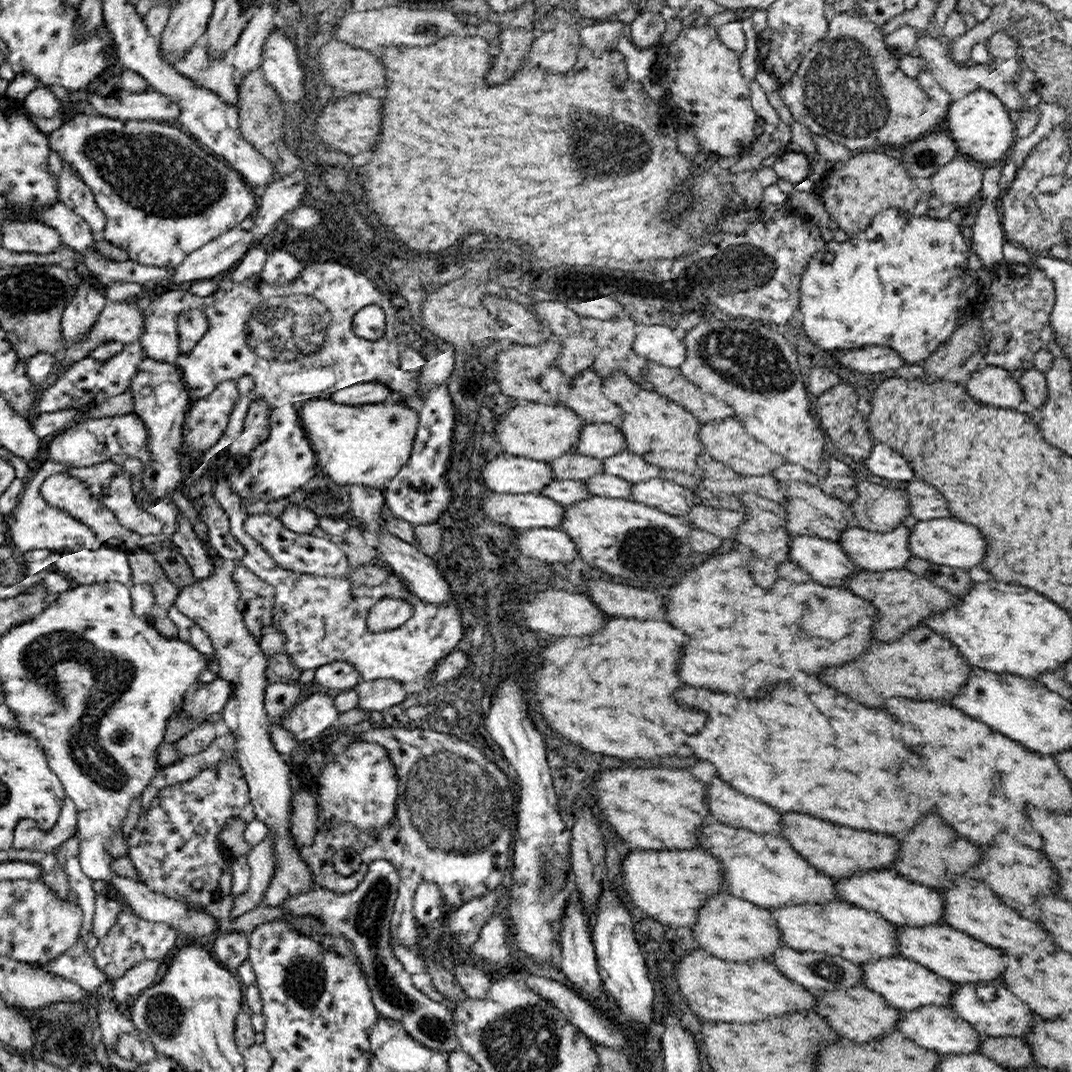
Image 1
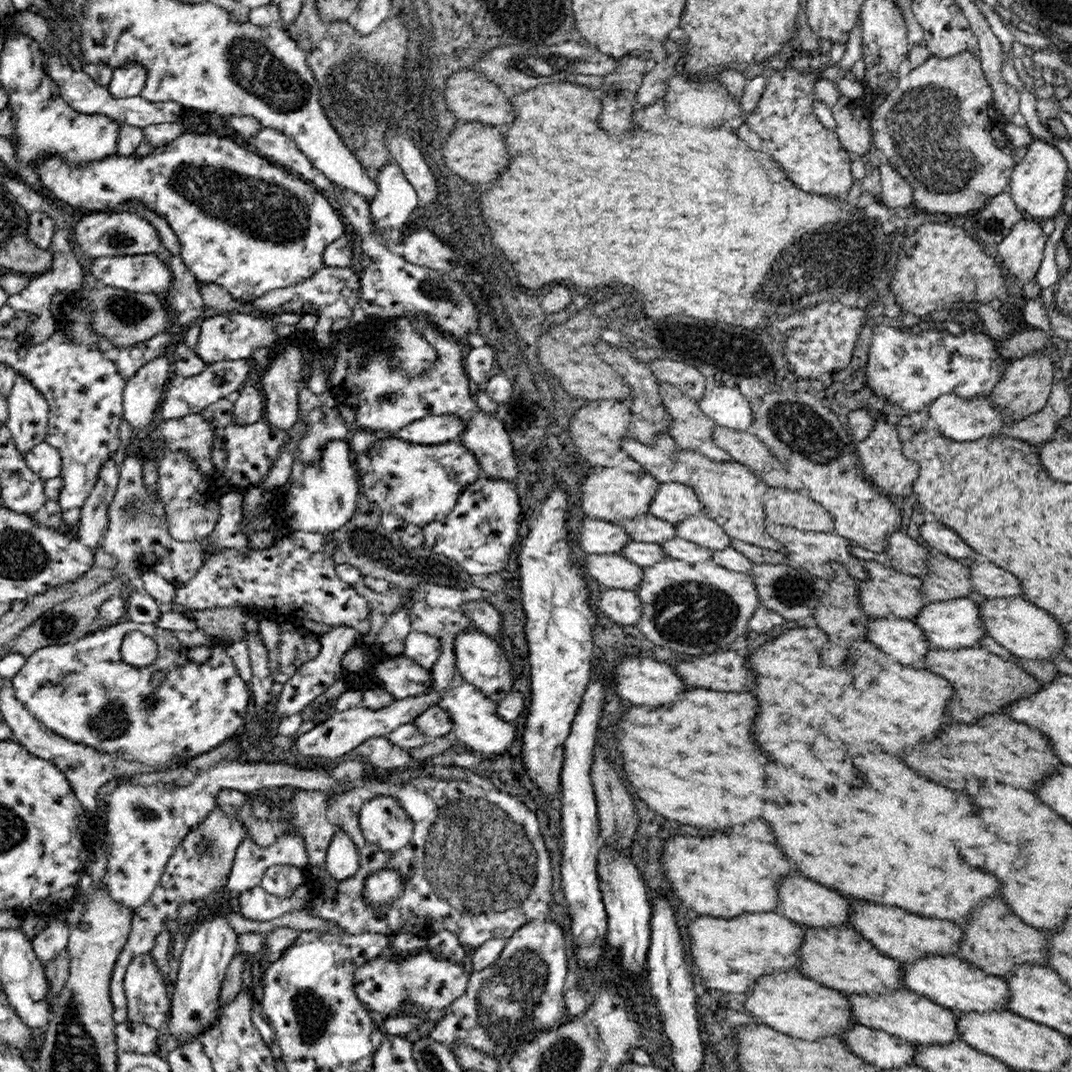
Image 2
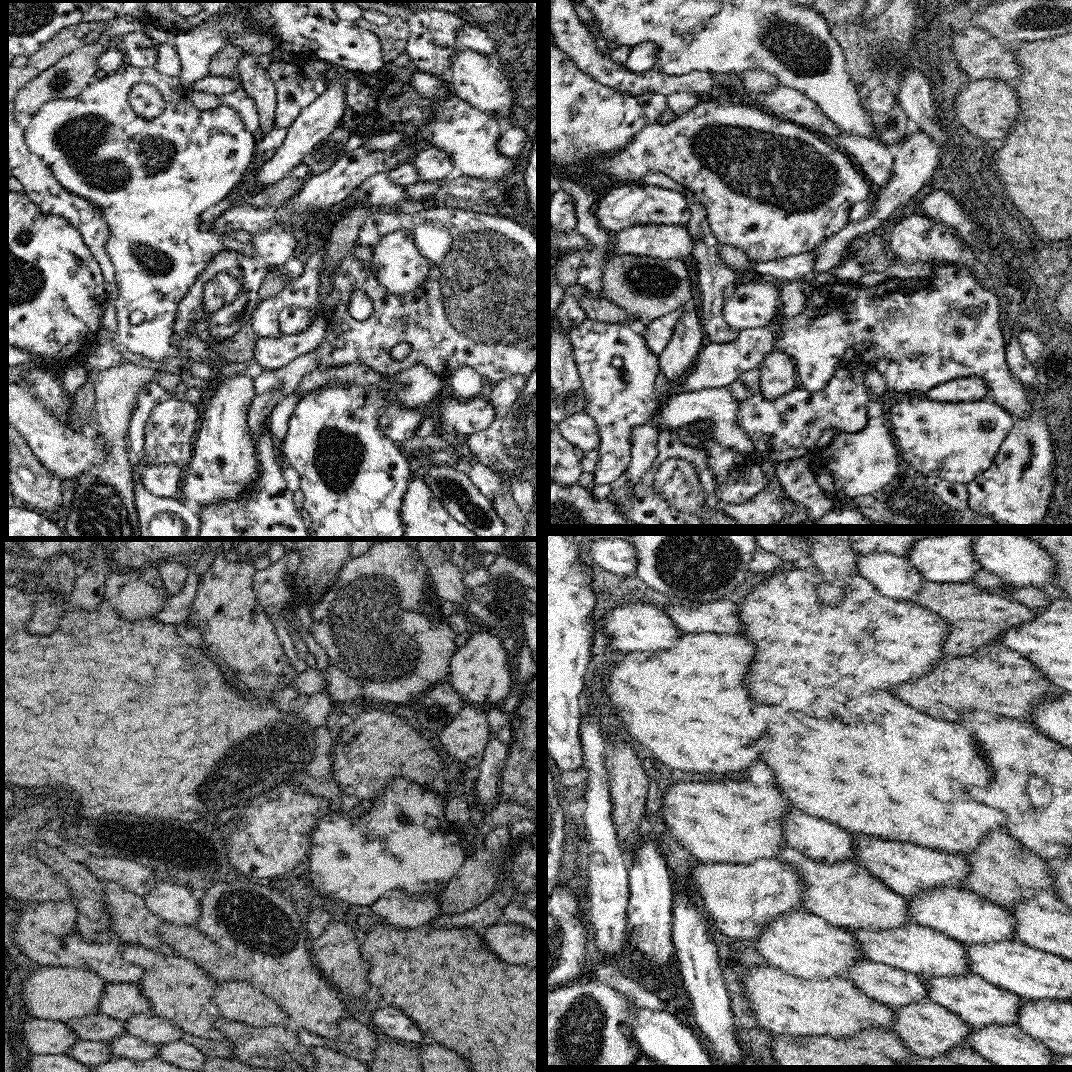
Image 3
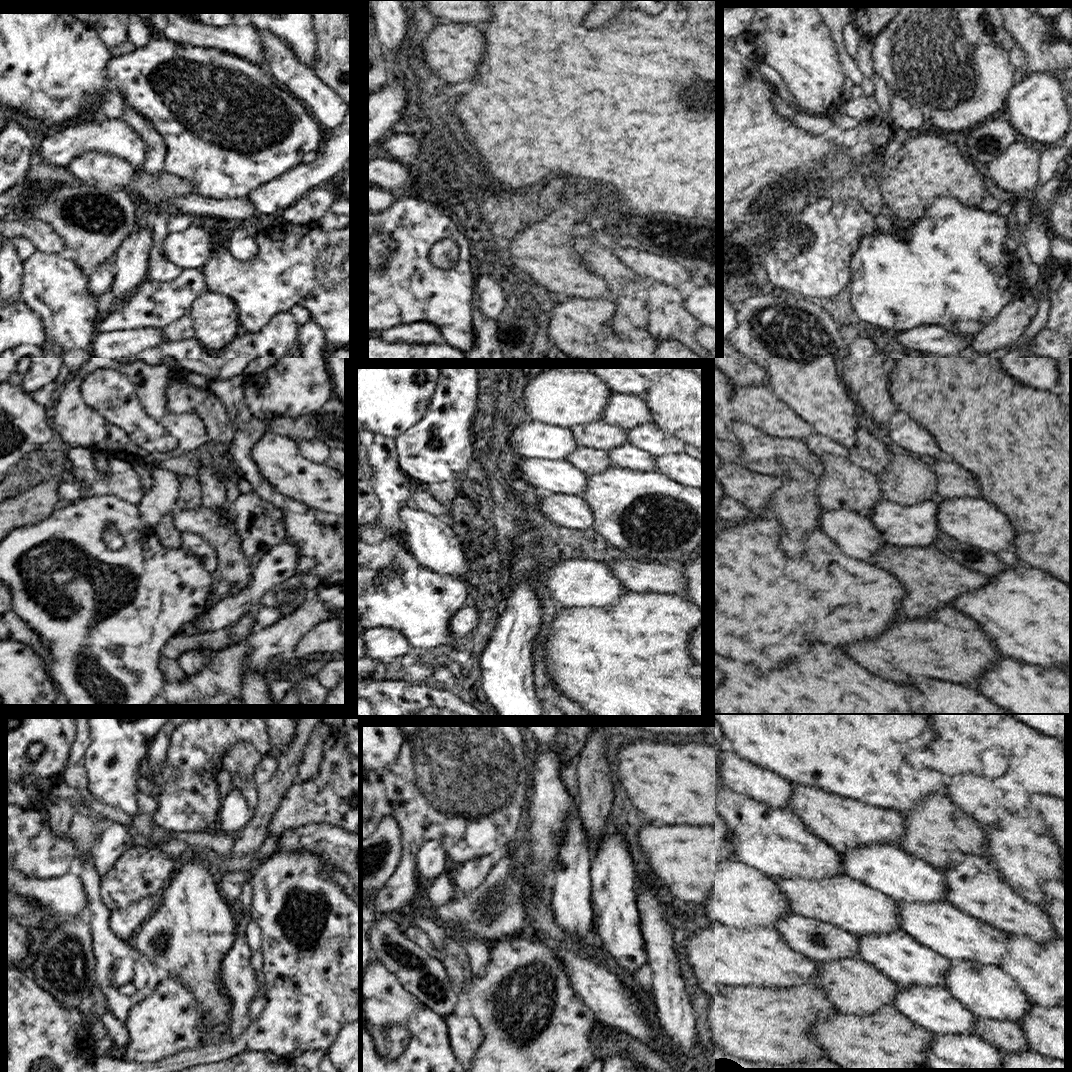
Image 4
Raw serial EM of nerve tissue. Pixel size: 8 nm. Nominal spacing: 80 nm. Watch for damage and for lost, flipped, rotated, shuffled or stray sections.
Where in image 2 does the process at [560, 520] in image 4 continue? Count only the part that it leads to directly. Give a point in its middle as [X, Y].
[624, 607]

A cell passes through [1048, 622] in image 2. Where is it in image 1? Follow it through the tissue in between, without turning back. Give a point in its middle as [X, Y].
[951, 543]

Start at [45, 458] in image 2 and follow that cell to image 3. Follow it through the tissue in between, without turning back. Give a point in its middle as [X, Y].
[581, 430]

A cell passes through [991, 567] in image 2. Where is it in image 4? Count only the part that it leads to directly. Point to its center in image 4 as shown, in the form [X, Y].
[954, 482]

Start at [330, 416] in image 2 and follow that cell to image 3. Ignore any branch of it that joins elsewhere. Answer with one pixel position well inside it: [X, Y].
[784, 429]

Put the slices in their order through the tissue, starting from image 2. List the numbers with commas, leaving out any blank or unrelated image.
2, 3, 4, 1

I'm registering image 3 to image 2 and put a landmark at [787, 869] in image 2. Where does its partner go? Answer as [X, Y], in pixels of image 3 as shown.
[805, 813]

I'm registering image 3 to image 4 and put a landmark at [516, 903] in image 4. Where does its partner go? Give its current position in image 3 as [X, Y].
[555, 949]

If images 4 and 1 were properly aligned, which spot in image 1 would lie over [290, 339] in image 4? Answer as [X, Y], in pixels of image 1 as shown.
[242, 403]

